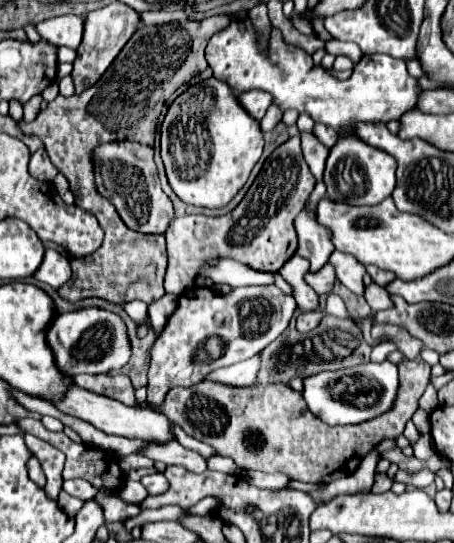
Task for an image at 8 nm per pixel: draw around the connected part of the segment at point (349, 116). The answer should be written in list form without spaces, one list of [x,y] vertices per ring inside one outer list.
[[[233,21],[211,39],[211,45],[207,47],[207,63],[213,69],[213,77],[227,83],[233,93],[251,89],[267,91],[273,95],[273,105],[281,111],[295,109],[297,113],[307,113],[315,123],[333,127],[339,133],[355,131],[357,123],[385,123],[399,119],[399,115],[415,107],[421,91],[415,77],[407,73],[405,61],[391,55],[363,55],[351,77],[337,81],[324,69],[313,65],[309,53],[283,43],[277,29],[271,31],[269,49],[267,57],[259,53],[251,21]]]

